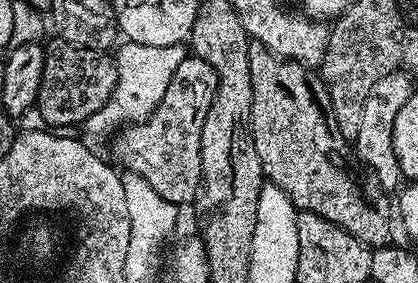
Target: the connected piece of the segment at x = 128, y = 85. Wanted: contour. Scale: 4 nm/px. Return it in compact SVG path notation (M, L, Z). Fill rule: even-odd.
M137 41L123 42L114 53L116 62L116 83L110 99L93 115L81 124L80 138L87 150L97 152L106 135L115 134L123 125L144 121L152 113L154 107L161 102L166 93L174 71L186 56L183 44L154 47L152 44L140 44Z

